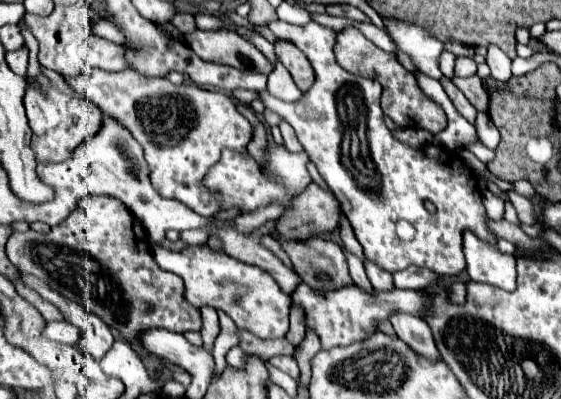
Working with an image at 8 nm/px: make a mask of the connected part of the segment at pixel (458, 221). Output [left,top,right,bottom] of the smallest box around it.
[256,20,498,276]

